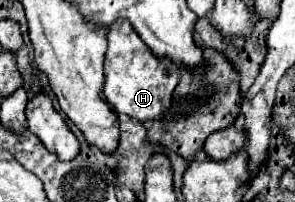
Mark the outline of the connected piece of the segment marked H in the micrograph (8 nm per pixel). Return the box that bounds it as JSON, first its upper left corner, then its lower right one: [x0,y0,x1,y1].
[105,20,179,122]

